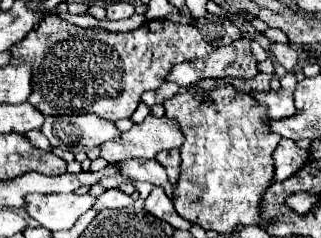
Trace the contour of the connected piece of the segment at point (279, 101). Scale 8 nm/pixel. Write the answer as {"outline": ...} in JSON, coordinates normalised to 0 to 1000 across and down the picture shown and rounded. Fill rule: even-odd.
{"outline":[[[894,307],[872,332],[872,378],[835,378],[835,387],[791,387],[791,412],[810,429],[816,403],[816,445],[841,471],[835,487],[854,504],[891,496],[916,479],[913,391],[922,370],[925,332],[916,311]]]}

